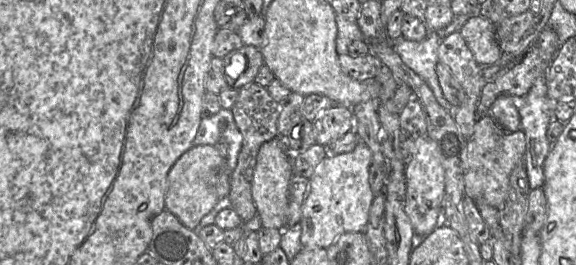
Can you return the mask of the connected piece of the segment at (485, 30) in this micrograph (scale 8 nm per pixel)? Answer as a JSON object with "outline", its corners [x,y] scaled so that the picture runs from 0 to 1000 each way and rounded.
{"outline":[[[837,60],[818,64],[797,113],[826,234],[840,253],[861,242],[873,208],[866,177],[861,91]]]}

